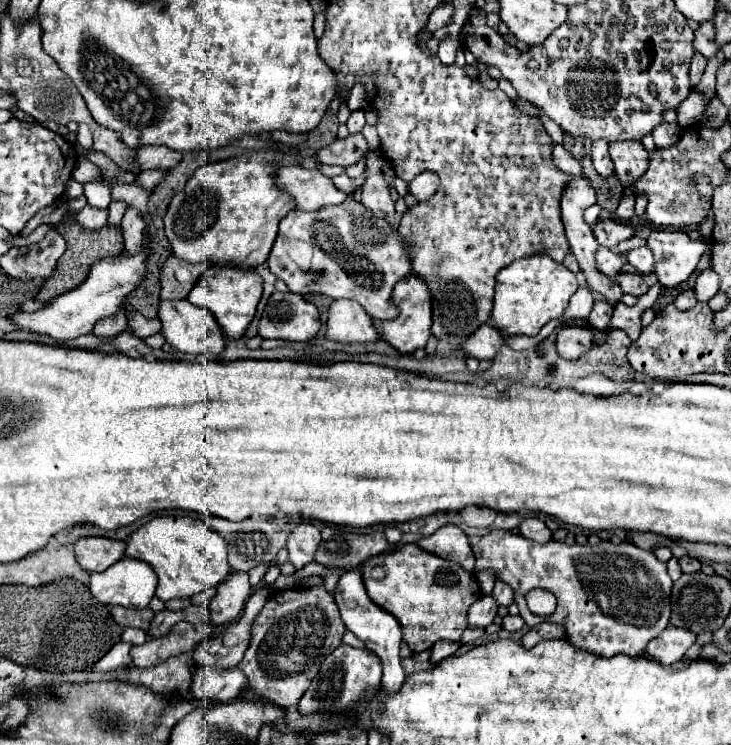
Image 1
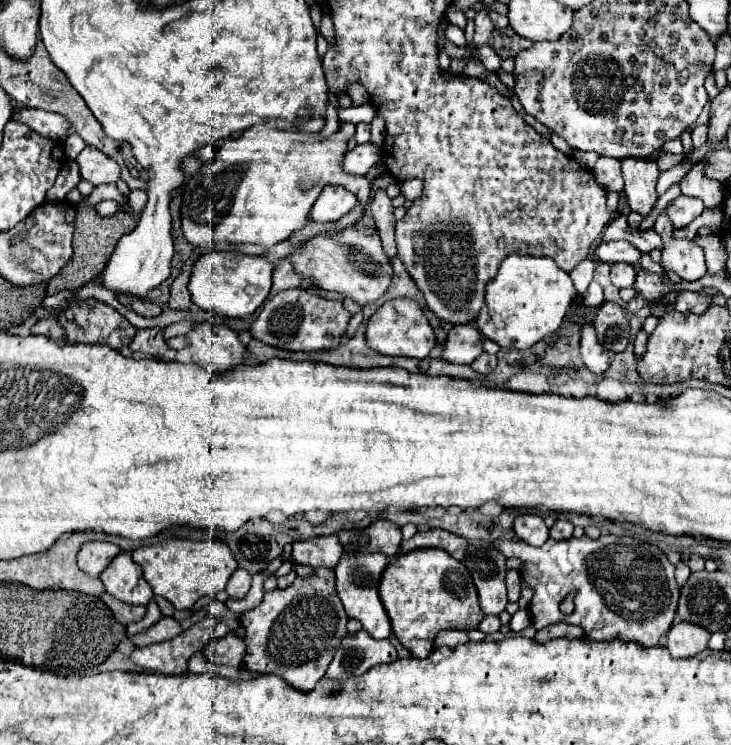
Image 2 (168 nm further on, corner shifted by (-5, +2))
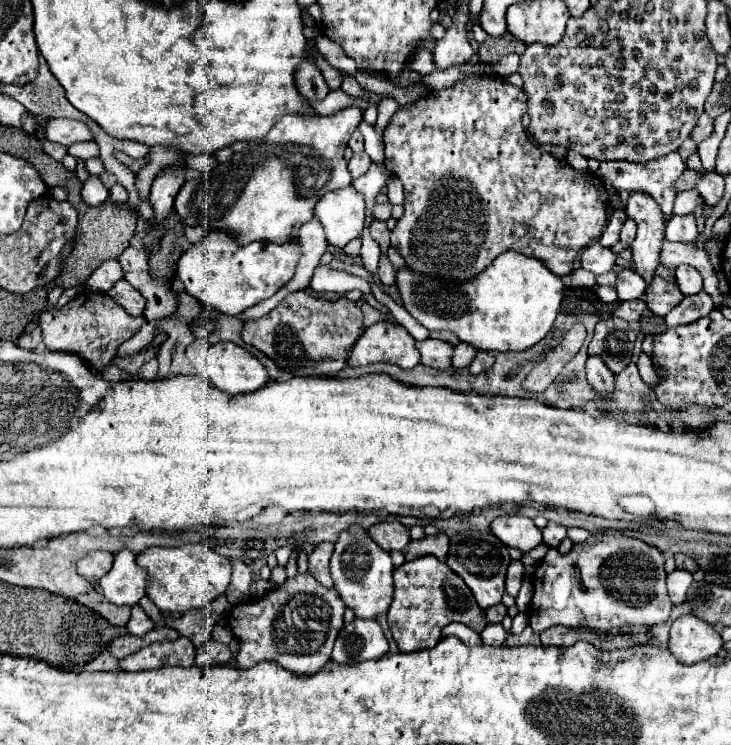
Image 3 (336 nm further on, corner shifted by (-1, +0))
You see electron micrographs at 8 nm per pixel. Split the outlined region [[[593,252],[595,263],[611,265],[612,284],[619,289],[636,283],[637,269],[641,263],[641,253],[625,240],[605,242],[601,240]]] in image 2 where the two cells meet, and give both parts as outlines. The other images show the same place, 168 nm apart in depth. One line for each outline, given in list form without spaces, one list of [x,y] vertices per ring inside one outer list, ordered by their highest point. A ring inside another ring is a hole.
[[[601,240],[595,249],[592,255],[595,263],[600,262],[600,264],[612,265],[625,262],[635,266],[636,269],[640,268],[641,253],[635,246],[631,246],[631,244],[625,242],[625,240],[609,242]]]
[[[619,262],[611,265],[610,278],[612,284],[619,289],[628,288],[636,283],[637,269],[631,264]]]

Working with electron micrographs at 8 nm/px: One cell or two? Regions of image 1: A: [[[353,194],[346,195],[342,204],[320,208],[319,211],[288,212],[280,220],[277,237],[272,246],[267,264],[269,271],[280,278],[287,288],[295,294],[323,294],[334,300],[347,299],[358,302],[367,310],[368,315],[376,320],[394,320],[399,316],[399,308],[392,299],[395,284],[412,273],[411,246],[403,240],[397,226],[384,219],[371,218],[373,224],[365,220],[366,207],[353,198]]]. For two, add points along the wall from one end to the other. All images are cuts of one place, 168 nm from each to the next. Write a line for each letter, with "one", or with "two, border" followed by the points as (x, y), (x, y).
A: one

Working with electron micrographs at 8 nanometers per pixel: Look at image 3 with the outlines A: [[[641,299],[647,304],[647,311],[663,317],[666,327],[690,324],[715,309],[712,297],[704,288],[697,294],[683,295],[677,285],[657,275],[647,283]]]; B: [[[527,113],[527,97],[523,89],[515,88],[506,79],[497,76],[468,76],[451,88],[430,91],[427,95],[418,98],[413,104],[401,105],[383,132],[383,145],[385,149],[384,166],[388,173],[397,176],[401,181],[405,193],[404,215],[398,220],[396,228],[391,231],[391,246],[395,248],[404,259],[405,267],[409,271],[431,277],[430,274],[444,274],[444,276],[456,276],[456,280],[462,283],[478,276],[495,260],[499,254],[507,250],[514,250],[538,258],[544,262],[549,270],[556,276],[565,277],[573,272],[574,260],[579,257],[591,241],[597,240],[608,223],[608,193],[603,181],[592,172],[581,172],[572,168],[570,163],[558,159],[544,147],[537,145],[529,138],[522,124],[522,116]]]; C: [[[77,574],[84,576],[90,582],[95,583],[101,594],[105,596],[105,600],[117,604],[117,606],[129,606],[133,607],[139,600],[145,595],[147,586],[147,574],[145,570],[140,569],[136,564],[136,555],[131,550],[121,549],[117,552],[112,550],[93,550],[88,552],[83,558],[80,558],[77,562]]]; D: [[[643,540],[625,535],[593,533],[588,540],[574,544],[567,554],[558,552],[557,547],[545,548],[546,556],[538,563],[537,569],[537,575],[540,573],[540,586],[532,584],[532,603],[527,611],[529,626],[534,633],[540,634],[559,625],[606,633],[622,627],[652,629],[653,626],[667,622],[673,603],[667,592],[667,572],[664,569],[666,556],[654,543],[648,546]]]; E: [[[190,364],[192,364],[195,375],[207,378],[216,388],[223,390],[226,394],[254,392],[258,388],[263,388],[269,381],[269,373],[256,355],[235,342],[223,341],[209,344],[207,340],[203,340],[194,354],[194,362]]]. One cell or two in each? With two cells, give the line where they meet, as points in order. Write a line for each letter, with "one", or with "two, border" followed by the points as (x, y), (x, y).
A: two, border (683, 295), (674, 306), (665, 317)
B: one
C: two, border (113, 552), (113, 559), (109, 569), (96, 584)
D: one
E: one

